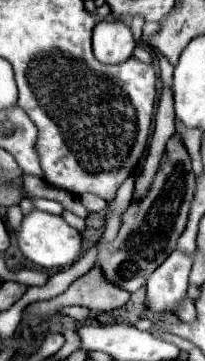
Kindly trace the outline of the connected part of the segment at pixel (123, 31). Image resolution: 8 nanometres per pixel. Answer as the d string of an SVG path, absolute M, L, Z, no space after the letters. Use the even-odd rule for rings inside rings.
M117 20L117 22L99 22L93 28L93 52L95 58L103 64L121 64L131 58L135 40L131 28Z

